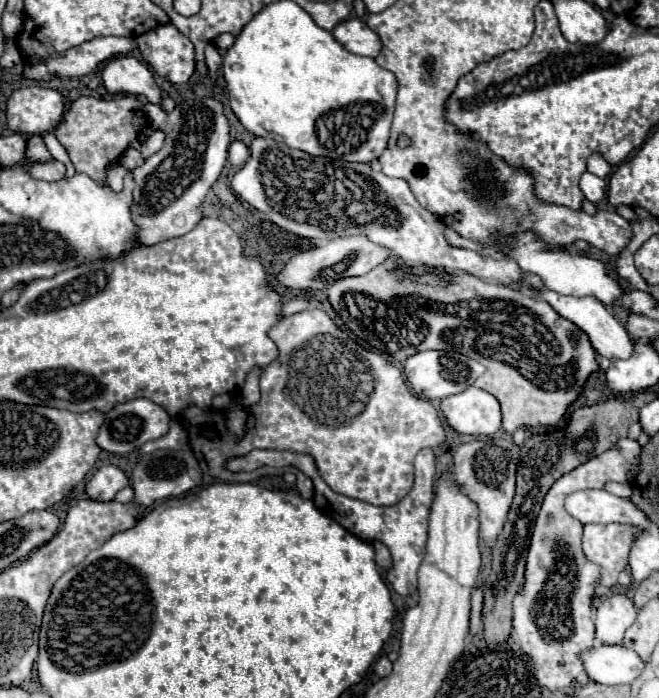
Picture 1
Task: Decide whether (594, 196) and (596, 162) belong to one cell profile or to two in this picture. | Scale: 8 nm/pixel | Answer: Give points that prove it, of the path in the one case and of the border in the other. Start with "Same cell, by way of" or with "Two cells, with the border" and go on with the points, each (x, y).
Two cells, with the border (587, 172), (592, 173), (593, 175), (600, 177), (601, 179), (607, 179)

